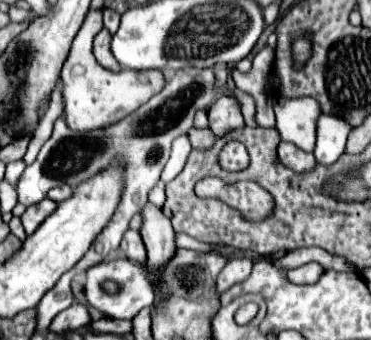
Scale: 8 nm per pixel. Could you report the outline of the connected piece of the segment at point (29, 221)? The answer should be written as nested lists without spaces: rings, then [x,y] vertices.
[[[44,199],[44,201],[36,203],[36,205],[30,205],[30,207],[24,211],[24,215],[20,217],[20,219],[22,219],[22,225],[24,225],[24,229],[26,229],[26,235],[32,235],[32,233],[40,227],[40,223],[42,223],[54,209],[56,209],[56,203],[50,201],[50,199]]]

